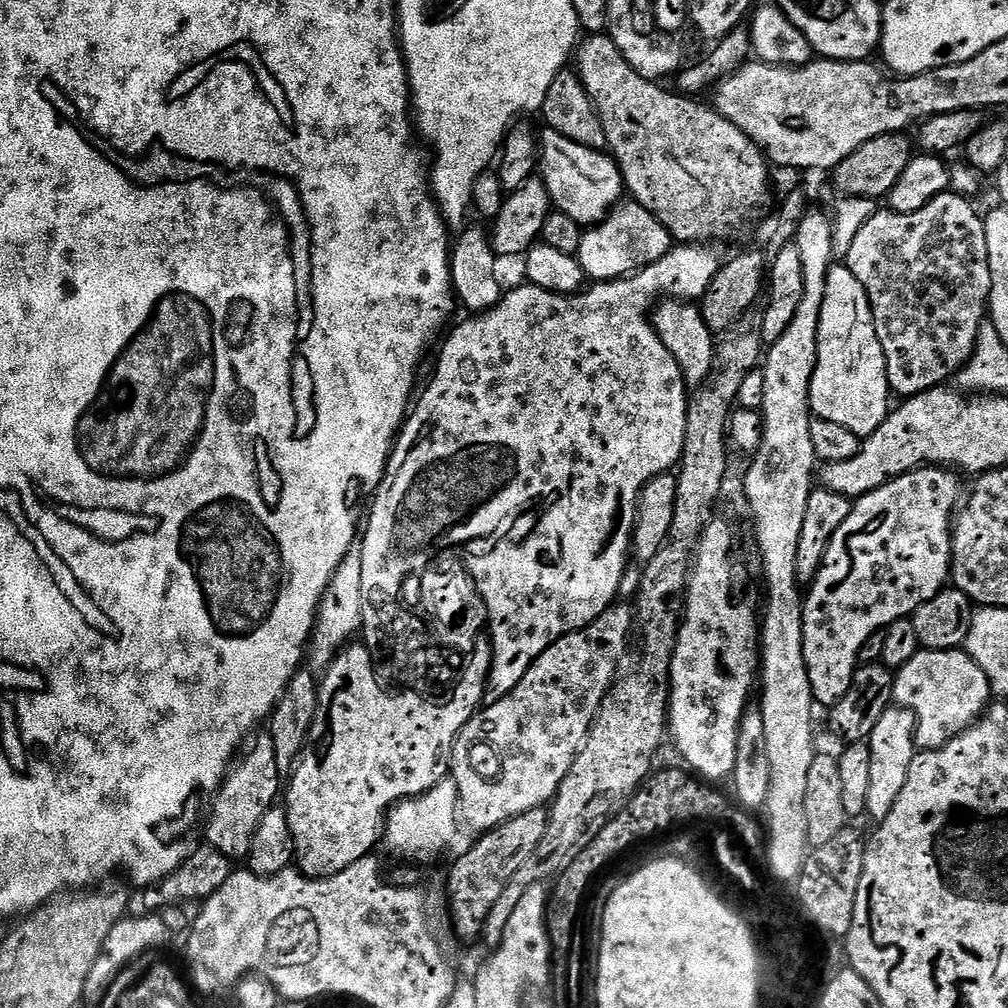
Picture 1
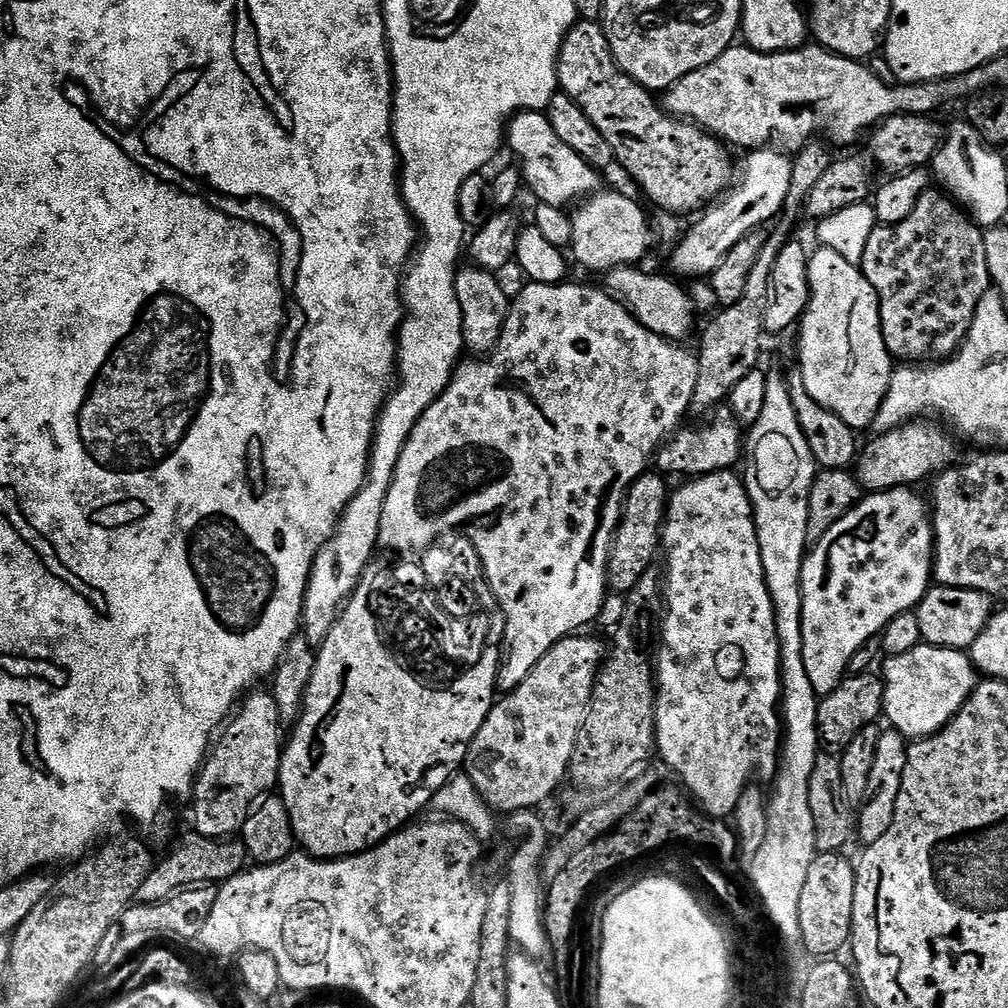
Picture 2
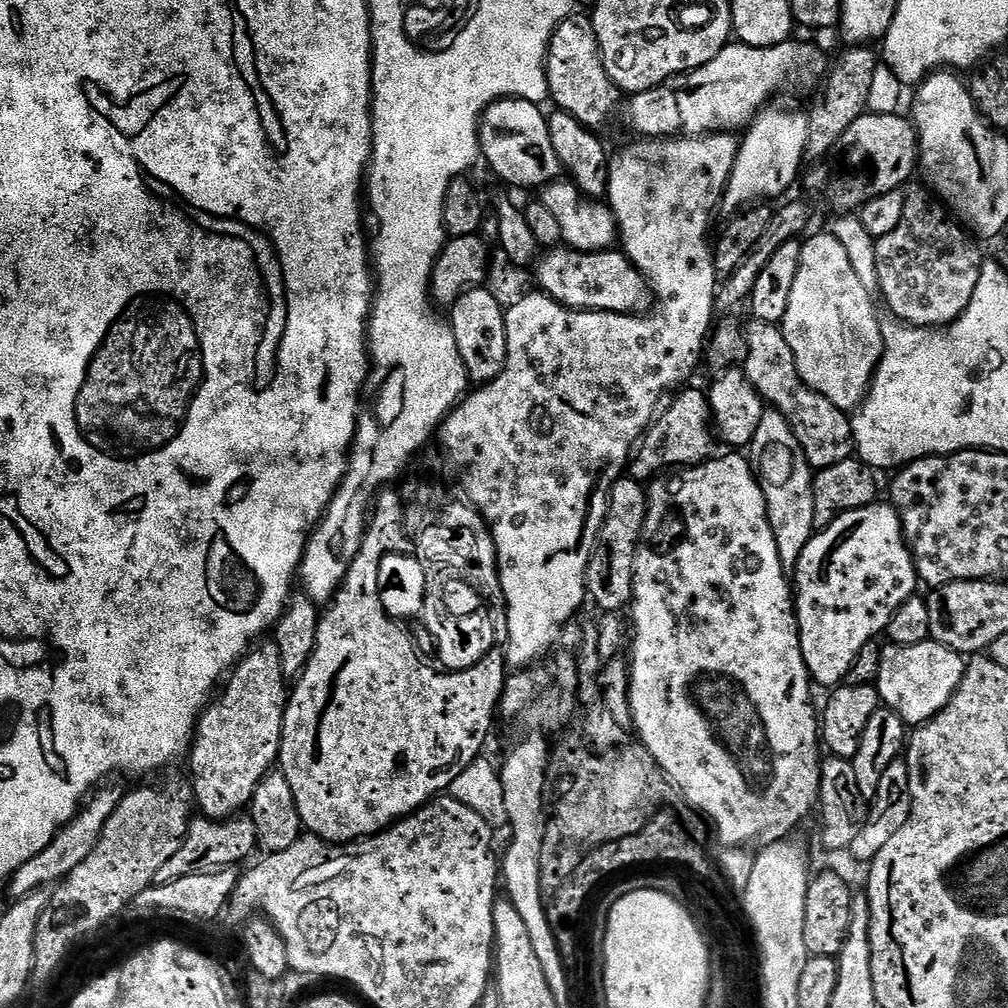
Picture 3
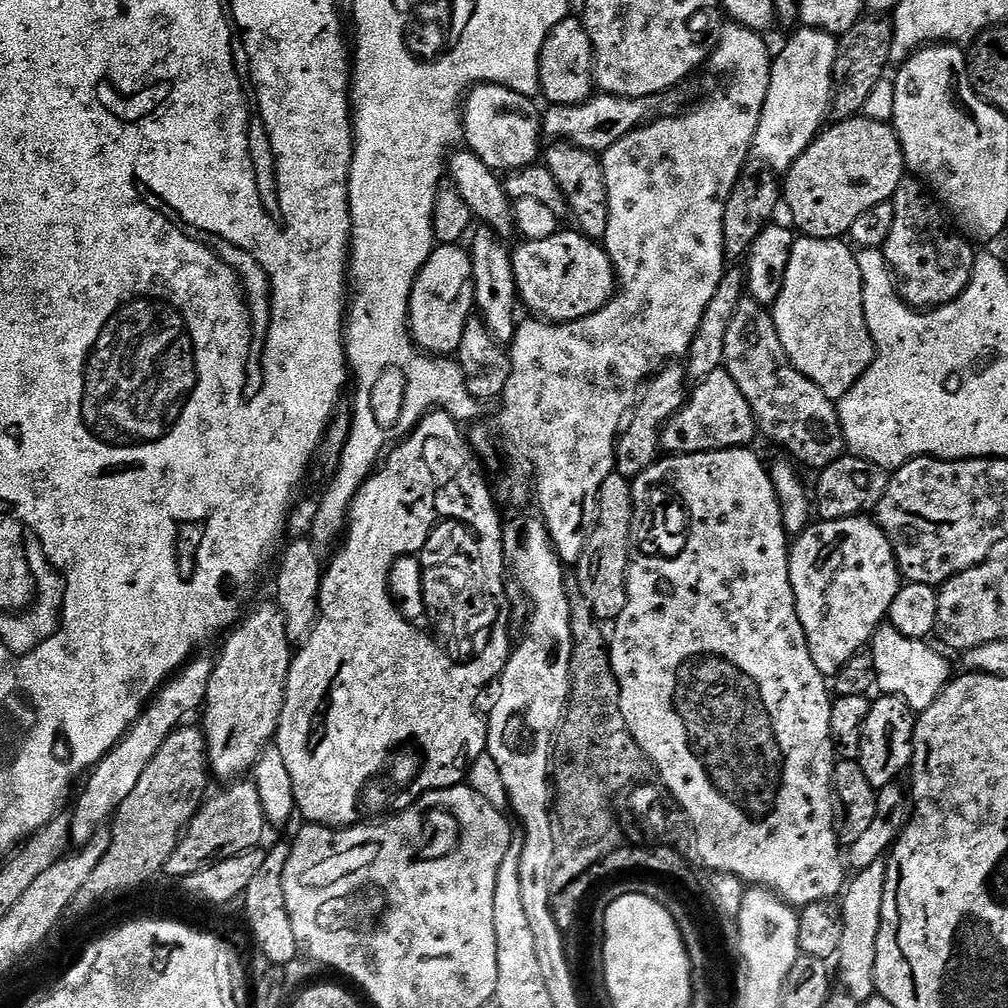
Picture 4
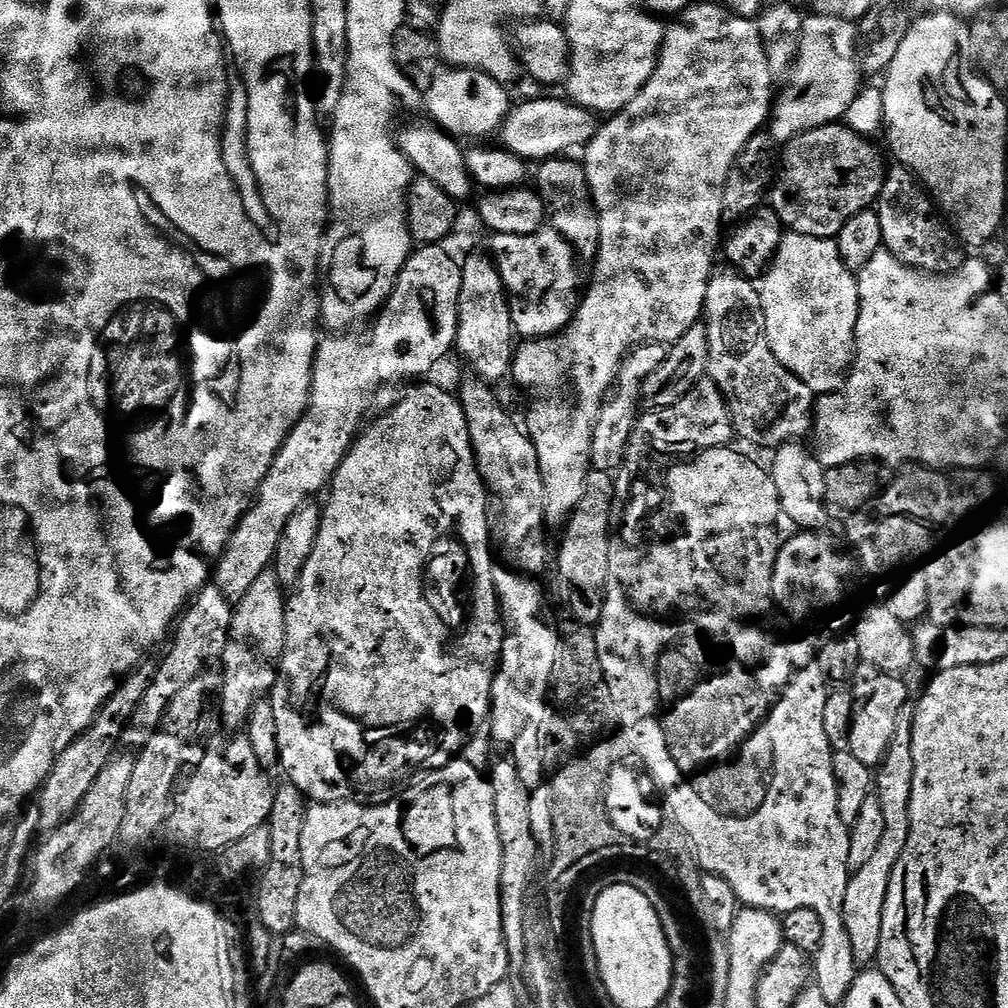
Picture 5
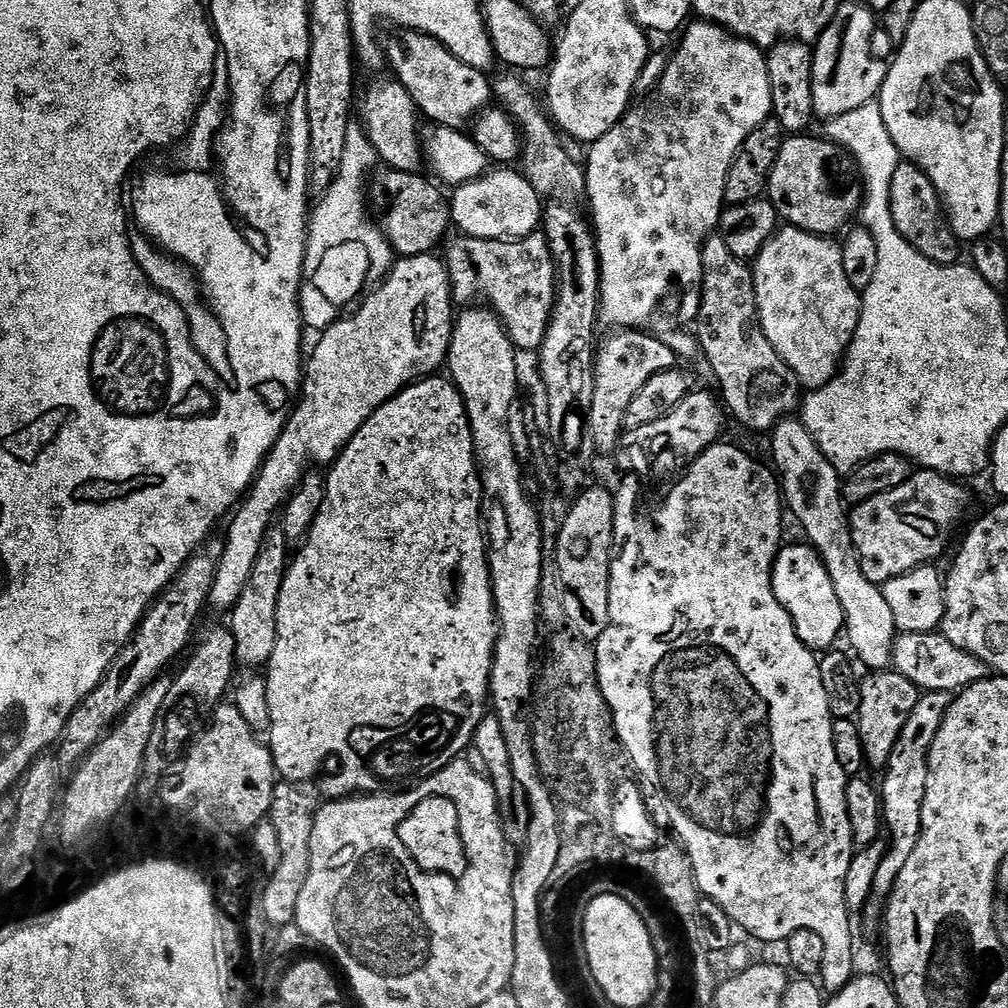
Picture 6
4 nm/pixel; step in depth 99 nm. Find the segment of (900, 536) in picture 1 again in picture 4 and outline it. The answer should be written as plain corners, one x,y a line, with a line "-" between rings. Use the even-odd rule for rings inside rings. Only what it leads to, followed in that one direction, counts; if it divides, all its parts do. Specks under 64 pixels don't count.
867,515
841,520
820,520
795,537
788,557
790,586
794,590
798,618
806,634
810,658
825,678
835,678
838,670
854,658
854,654
869,647
876,629
887,621
888,611
902,586
896,555
875,519

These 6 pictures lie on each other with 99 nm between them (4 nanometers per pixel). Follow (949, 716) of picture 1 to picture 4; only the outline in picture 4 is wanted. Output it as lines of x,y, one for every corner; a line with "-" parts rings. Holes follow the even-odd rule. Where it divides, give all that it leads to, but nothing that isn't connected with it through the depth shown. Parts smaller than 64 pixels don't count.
891,626
877,628
870,641
876,688
885,696
900,696
917,714
925,712
940,697
942,690
954,676
947,658
942,653
935,652
930,645
931,643
922,640
907,640

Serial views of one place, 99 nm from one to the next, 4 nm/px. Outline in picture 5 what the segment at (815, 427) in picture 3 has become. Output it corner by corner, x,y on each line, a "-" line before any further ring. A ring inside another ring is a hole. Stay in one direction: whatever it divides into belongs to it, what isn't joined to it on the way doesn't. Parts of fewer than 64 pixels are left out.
724,266
713,271
708,283
708,294
704,303
703,319
708,330
708,376
720,387
725,397
730,398
732,421
736,423
737,433
745,436
752,444
761,444
764,448
775,450
784,444
803,441
804,436
811,437
814,432
814,413
816,410
817,393
802,382
778,358
774,358
774,350
768,341
764,329
766,314
762,306
759,287
749,277
737,272
731,266

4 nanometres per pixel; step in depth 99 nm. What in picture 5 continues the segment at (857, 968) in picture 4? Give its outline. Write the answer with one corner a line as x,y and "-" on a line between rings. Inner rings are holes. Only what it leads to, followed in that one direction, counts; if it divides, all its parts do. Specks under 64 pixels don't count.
910,756
900,757
892,762
882,790
880,792
879,789
878,792
878,803
884,822
882,842
879,843
873,857
866,862
866,866
849,879
847,886
846,898
843,902
843,922
850,935
850,950
854,950
854,958
860,966
875,965
880,955
882,912
885,910
890,880
898,860
902,858
906,846
909,845
912,833
910,812
913,800
914,768

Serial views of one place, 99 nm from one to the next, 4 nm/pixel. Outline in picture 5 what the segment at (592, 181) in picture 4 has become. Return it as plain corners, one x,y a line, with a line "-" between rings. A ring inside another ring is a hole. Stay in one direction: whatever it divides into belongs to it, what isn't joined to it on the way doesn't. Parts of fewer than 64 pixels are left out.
554,156
551,160
539,161
534,172
534,184
538,189
538,195
544,201
544,211
547,223
562,238
570,244
577,257
584,262
595,261
600,249
600,211
596,209
596,202
592,198
592,187
584,173
583,163
576,158
-
540,187
540,188
539,188

